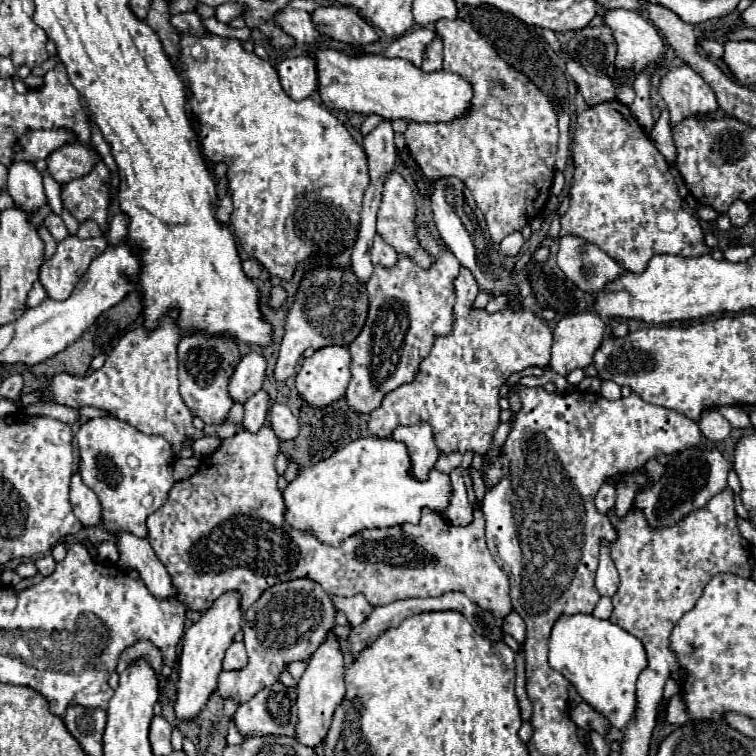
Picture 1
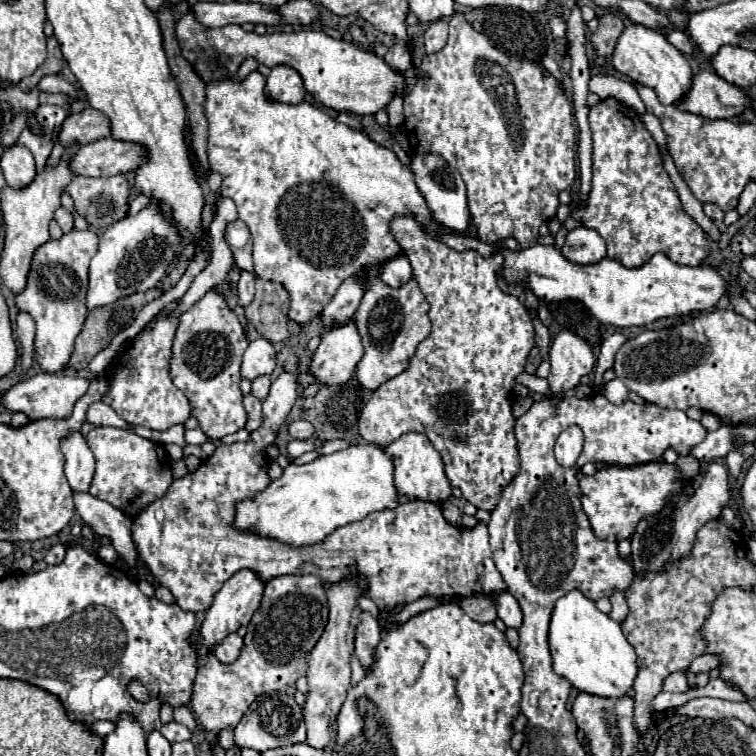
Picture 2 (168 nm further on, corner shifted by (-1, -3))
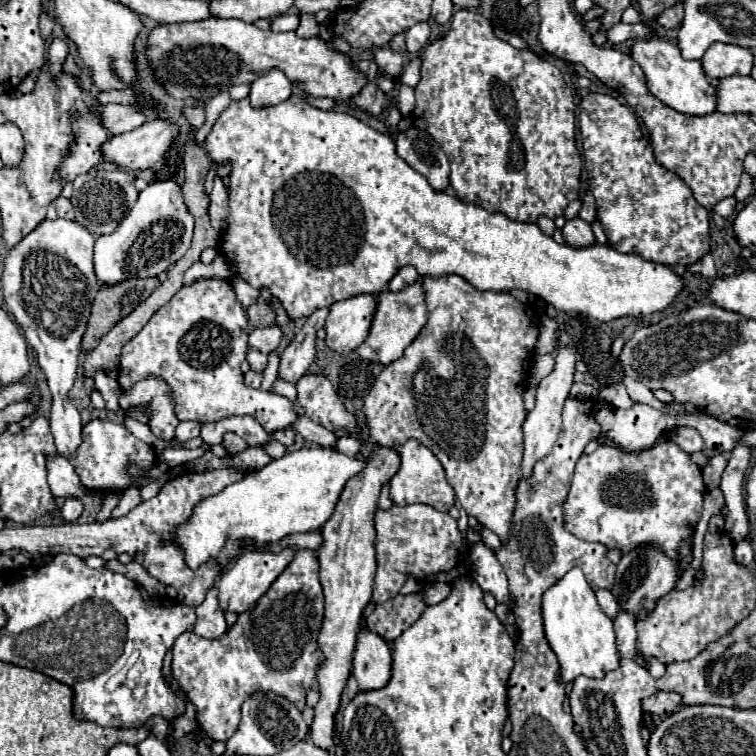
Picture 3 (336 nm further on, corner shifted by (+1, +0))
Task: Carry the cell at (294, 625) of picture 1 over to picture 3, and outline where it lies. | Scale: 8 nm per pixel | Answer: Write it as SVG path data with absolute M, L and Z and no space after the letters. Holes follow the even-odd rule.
M299 550L283 574L271 584L271 588L257 600L253 608L239 614L235 624L228 626L227 632L217 640L195 636L193 632L183 632L173 644L171 672L179 688L189 696L197 708L197 722L211 740L227 742L241 720L241 704L255 692L275 692L297 706L299 712L305 708L307 690L319 690L317 670L323 662L323 652L319 650L317 636L323 624L323 590L319 584L319 562L317 552Z

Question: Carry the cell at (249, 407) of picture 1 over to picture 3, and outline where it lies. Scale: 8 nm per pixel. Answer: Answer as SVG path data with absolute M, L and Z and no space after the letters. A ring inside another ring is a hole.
M247 346L247 362L251 364L251 368L253 368L253 370L263 372L263 370L265 370L265 366L267 366L267 354L263 354L263 352L259 352L259 350L255 350L255 348Z

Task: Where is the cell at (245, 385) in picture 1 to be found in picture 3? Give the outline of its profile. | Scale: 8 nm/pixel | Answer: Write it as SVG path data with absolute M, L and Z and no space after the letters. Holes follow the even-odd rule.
M273 322L271 326L265 326L265 328L255 328L251 334L249 334L249 344L253 348L259 348L261 352L267 352L271 354L271 350L277 350L277 346L281 344L281 338L283 338L283 330L277 322Z

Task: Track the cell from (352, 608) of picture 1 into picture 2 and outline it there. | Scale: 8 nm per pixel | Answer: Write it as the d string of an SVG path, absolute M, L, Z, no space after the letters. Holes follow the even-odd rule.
M361 613L359 625L355 629L355 655L359 657L365 669L369 669L369 663L373 663L373 651L379 639L381 639L381 627L377 619L371 613Z

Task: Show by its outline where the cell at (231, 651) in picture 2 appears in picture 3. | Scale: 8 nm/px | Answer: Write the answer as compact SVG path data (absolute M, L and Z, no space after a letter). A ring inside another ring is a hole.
M211 586L205 594L205 600L195 608L197 622L195 622L195 634L203 638L219 638L223 632L227 632L227 622L223 618L223 610L219 608L217 600L217 586Z

